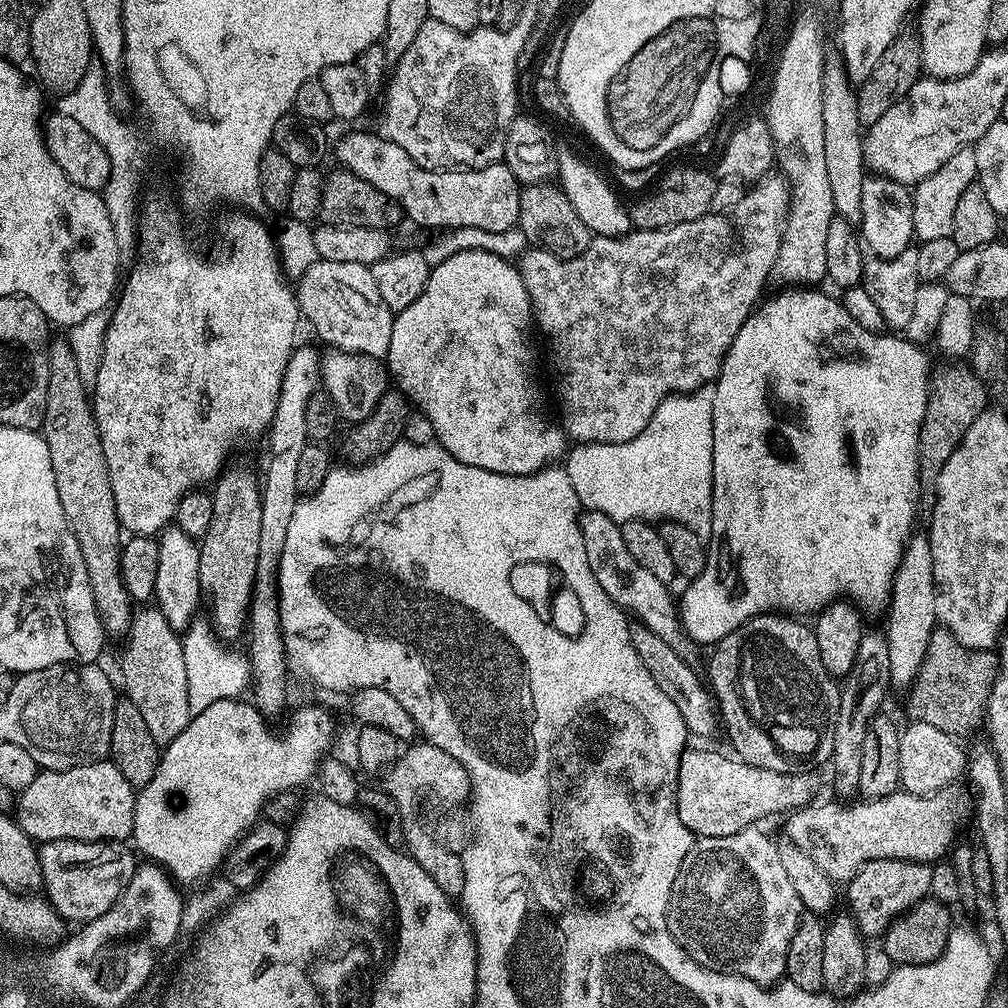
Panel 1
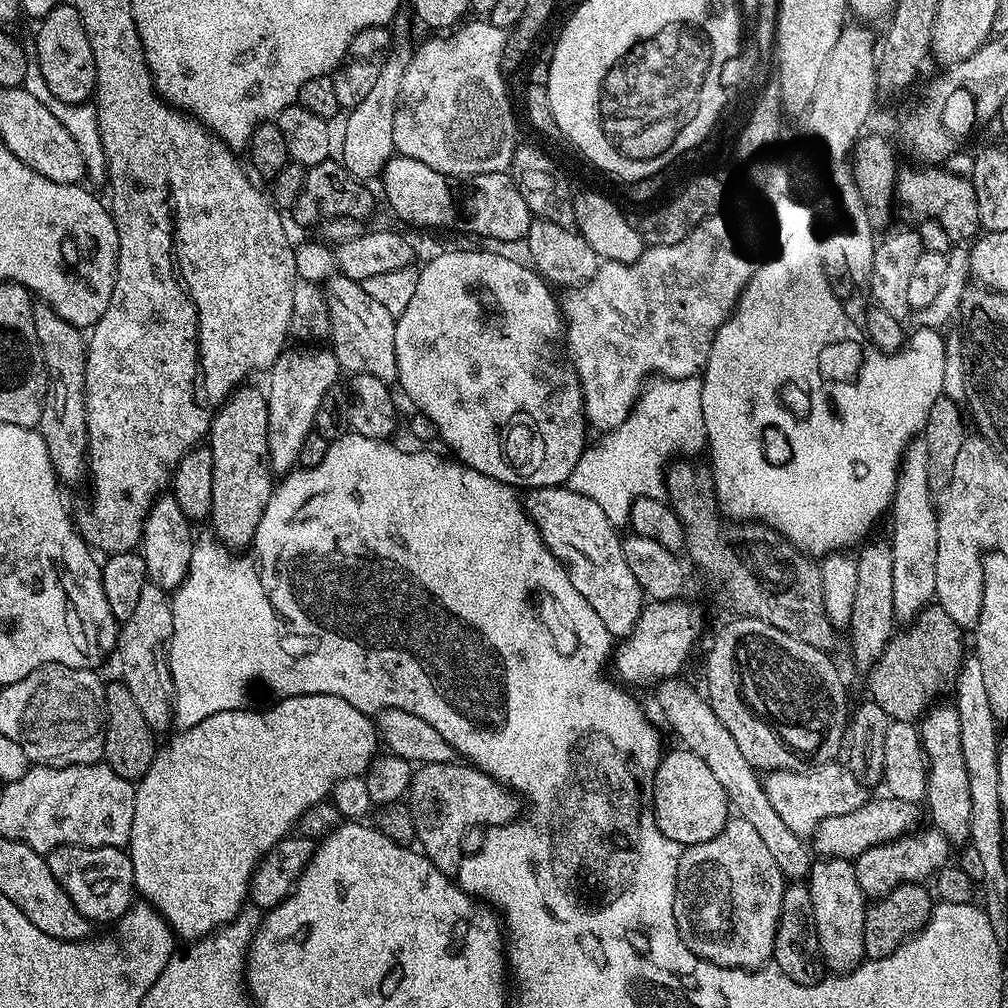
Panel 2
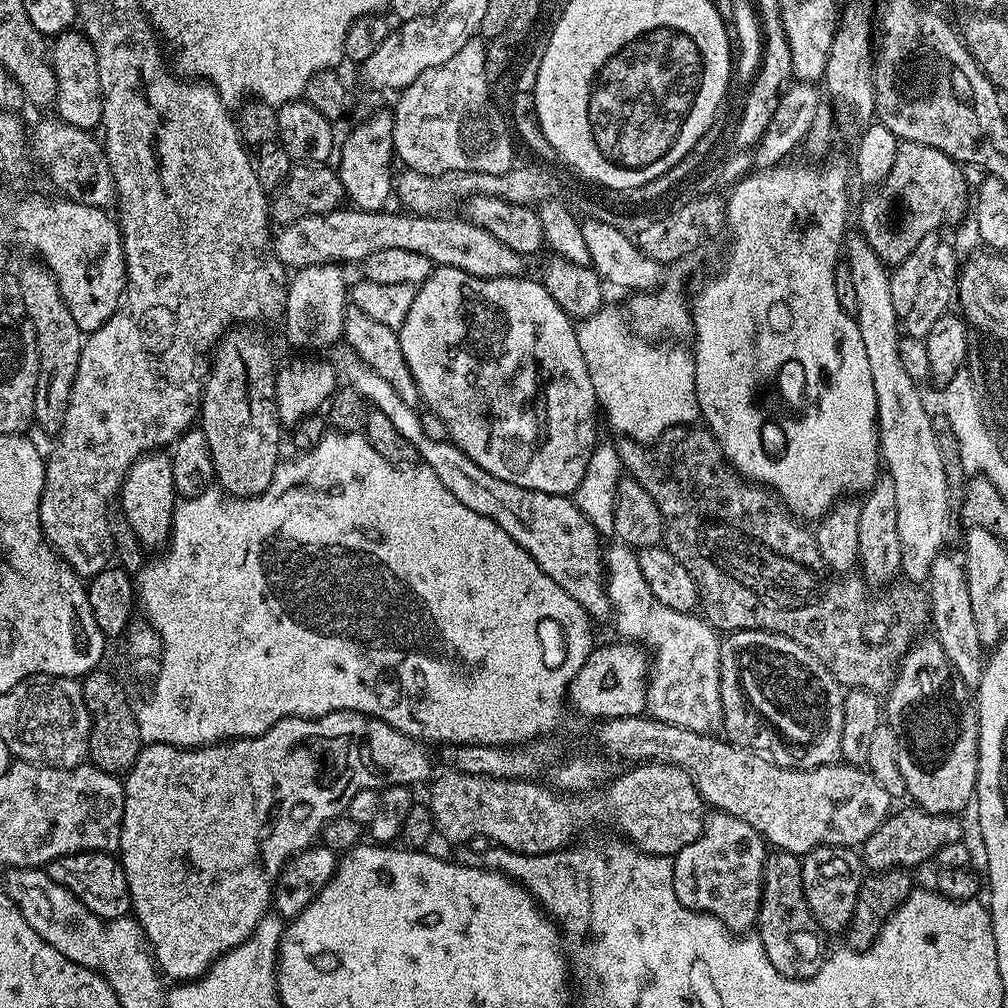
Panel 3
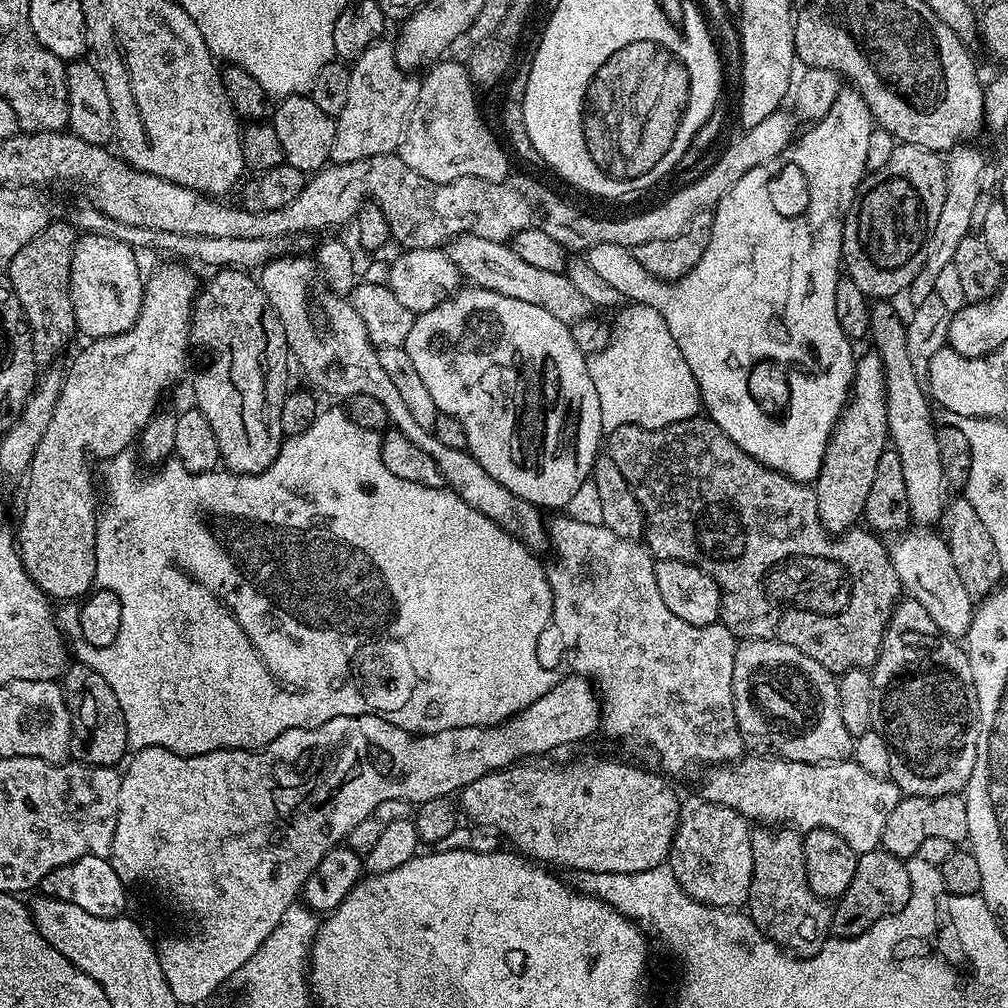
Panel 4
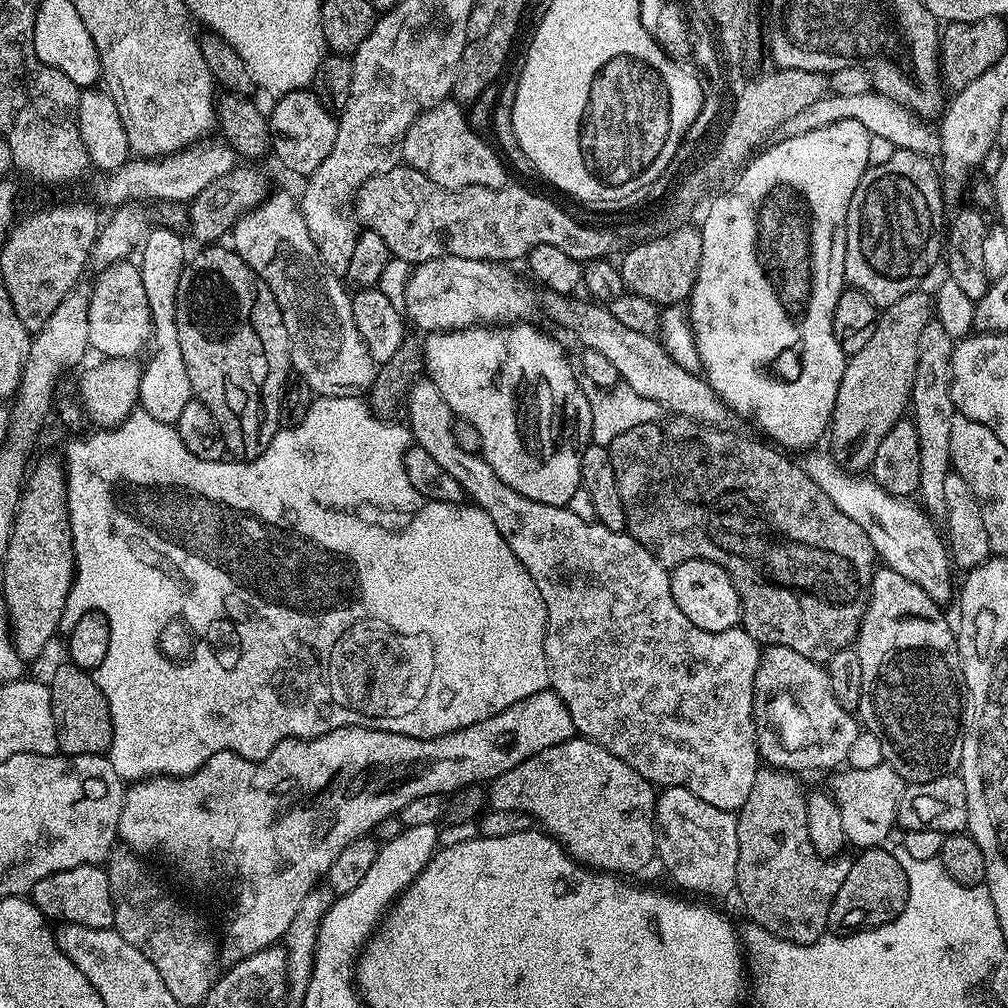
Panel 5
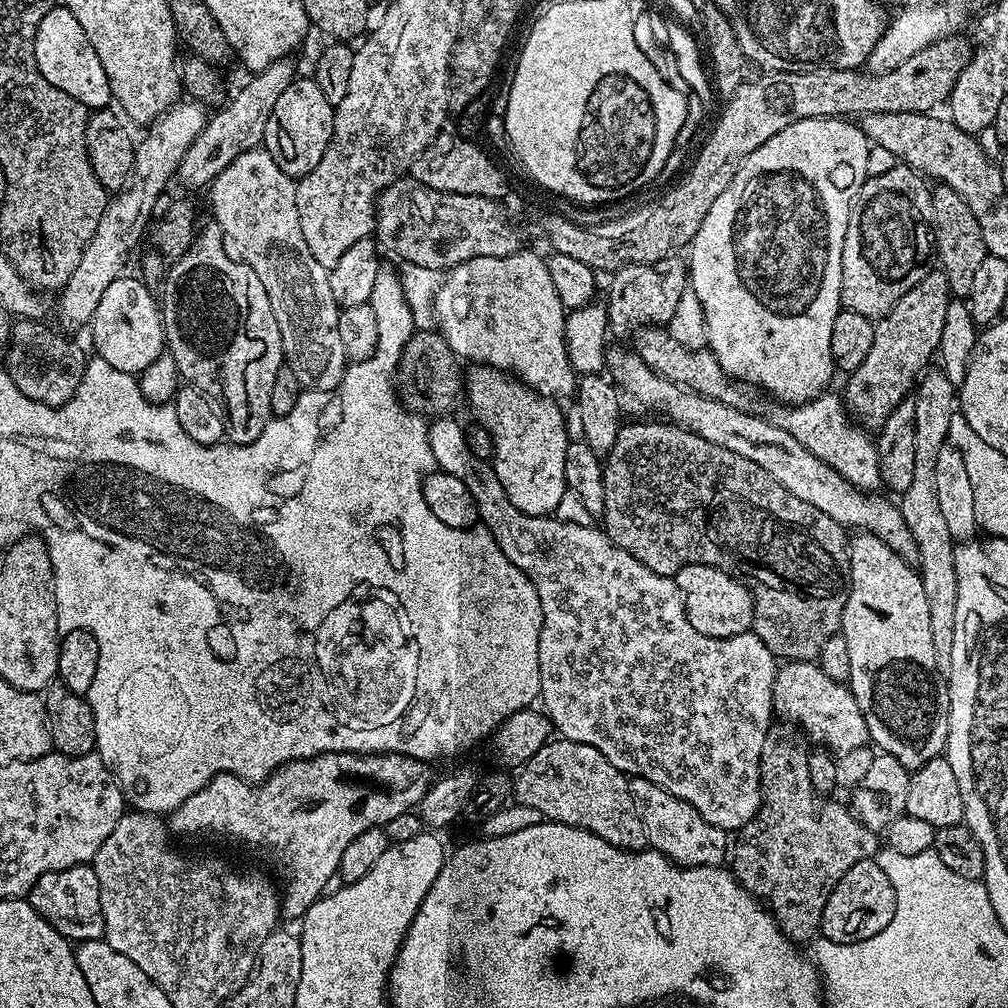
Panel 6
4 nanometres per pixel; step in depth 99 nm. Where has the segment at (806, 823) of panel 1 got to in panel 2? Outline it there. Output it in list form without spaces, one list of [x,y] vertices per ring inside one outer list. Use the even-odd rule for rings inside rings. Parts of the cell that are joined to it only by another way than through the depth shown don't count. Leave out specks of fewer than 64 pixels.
[[[887,794],[881,796],[881,800],[869,799],[861,808],[850,810],[850,814],[838,814],[823,820],[814,833],[815,851],[820,851],[819,855],[824,858],[837,856],[843,860],[852,860],[874,846],[907,836],[921,823],[920,812],[916,809],[919,807],[915,803],[896,800]]]

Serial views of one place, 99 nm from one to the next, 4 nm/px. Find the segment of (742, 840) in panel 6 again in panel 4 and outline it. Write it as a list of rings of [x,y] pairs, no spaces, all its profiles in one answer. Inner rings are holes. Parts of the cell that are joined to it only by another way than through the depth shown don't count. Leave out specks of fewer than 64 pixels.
[[[760,826],[752,834],[752,881],[747,915],[785,952],[798,957],[814,956],[830,936],[830,908],[810,890],[804,865],[804,841],[791,826]]]

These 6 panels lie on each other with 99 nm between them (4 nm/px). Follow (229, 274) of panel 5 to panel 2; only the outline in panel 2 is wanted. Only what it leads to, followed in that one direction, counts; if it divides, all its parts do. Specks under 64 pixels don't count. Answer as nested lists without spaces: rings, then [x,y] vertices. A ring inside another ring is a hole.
[[[241,386],[220,405],[220,409],[216,411],[216,416],[212,420],[212,424],[208,428],[206,437],[207,447],[212,450],[214,458],[214,498],[212,499],[212,511],[210,513],[210,525],[214,531],[215,539],[223,542],[229,549],[244,550],[249,547],[256,533],[256,527],[261,518],[264,517],[264,507],[270,502],[274,491],[274,473],[272,467],[268,464],[268,397],[263,391],[260,392],[256,388],[248,388],[249,386]]]

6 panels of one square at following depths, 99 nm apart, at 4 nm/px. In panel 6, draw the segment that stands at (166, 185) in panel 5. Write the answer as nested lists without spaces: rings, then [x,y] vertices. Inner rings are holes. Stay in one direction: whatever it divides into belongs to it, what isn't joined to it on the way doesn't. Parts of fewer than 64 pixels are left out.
[[[288,58],[277,60],[266,70],[255,73],[248,78],[252,80],[246,81],[237,90],[236,97],[233,95],[224,107],[213,111],[213,116],[211,113],[207,117],[203,130],[198,133],[190,150],[186,150],[182,158],[178,180],[188,188],[207,189],[212,180],[218,178],[218,174],[222,174],[222,170],[226,170],[226,166],[230,166],[243,152],[263,145],[266,122],[270,122],[270,114],[274,114],[278,97],[286,91],[286,86],[290,86],[297,79],[298,72],[292,62]]]

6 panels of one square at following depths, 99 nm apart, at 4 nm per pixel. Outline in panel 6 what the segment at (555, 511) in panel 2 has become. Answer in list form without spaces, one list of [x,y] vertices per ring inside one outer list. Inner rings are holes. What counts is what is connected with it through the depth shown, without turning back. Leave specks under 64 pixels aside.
[[[263,147],[243,152],[238,158],[218,174],[210,185],[212,192],[212,212],[214,222],[222,230],[224,248],[235,260],[250,266],[254,274],[258,274],[258,282],[266,286],[266,298],[270,298],[270,310],[274,310],[274,319],[278,321],[278,330],[282,334],[282,350],[284,363],[294,370],[294,378],[305,389],[328,392],[337,388],[344,377],[344,369],[350,361],[344,353],[342,334],[338,334],[338,318],[341,307],[334,302],[334,294],[330,291],[328,269],[310,254],[310,246],[306,246],[306,238],[302,238],[302,222],[298,222],[298,206],[296,205],[297,181],[278,170],[278,162],[270,158]]]

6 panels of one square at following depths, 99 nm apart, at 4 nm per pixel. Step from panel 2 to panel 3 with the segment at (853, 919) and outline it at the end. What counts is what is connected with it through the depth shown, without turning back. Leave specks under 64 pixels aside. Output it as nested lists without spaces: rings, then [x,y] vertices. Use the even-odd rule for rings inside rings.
[[[819,844],[814,850],[803,853],[802,890],[810,910],[825,933],[847,929],[854,914],[854,902],[858,902],[858,890],[866,879],[866,869],[861,853],[856,848],[846,848],[842,844]]]

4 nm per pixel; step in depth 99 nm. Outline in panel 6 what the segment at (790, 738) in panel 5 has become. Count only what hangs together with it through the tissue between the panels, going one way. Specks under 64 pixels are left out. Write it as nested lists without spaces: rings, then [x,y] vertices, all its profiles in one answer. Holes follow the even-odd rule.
[[[807,660],[784,662],[776,669],[772,687],[772,710],[781,721],[795,724],[813,745],[823,746],[839,758],[869,743],[866,718],[858,710],[851,687],[822,674],[819,663]]]

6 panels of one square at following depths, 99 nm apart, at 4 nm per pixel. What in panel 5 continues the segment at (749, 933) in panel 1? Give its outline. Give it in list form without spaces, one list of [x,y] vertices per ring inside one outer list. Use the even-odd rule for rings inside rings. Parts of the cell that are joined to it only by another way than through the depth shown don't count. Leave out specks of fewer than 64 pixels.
[[[665,787],[656,798],[654,823],[656,856],[664,863],[674,883],[708,896],[724,896],[735,889],[738,830],[733,813],[702,802],[702,798],[685,788]]]

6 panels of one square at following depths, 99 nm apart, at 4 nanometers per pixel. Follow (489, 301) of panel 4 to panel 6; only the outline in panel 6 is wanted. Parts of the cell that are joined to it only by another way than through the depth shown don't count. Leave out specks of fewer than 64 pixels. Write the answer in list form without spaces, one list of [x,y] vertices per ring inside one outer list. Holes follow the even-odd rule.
[[[487,366],[469,368],[472,369],[469,372],[467,369],[464,382],[466,404],[468,400],[476,415],[473,417],[492,435],[494,467],[502,490],[522,514],[553,515],[566,491],[566,450],[570,443],[564,416],[556,405],[559,403],[513,378],[507,371]]]

